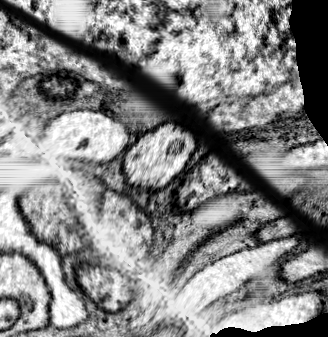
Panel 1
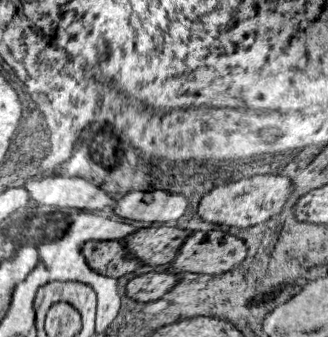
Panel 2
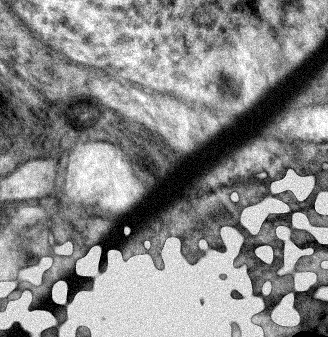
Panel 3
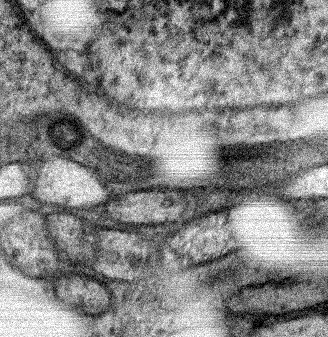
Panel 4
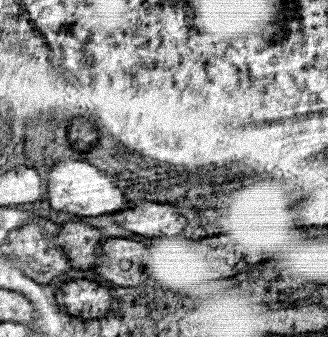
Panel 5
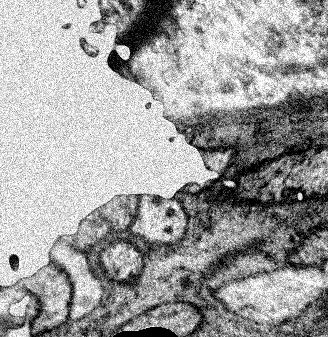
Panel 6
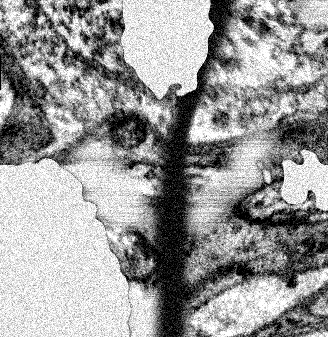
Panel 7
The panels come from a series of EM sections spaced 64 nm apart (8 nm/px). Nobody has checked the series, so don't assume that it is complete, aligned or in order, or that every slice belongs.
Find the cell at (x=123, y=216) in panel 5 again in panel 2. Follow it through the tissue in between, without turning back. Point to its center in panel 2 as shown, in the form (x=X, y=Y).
(x=246, y=204)

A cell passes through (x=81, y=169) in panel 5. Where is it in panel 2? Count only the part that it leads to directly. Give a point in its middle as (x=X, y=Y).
(x=140, y=207)

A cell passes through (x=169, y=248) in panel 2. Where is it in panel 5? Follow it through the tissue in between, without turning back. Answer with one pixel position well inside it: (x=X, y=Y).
(x=82, y=243)

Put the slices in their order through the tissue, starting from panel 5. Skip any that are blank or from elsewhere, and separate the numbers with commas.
5, 4, 3, 1, 6, 7, 2

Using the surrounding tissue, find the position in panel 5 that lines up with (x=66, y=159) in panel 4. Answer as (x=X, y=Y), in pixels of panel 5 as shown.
(x=84, y=163)

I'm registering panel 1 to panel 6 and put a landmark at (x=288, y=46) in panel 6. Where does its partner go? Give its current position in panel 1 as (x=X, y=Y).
(x=246, y=76)

